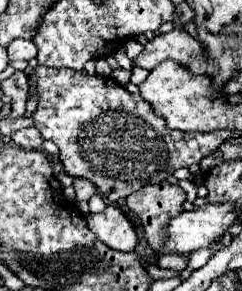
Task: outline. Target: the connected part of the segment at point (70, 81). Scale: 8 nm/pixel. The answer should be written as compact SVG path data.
M36 67L36 83L38 83L38 109L32 119L36 121L36 129L44 139L50 139L60 149L60 159L64 171L70 177L88 177L112 205L138 191L148 183L166 181L180 167L198 165L206 155L214 153L218 145L218 133L184 133L172 131L164 123L162 117L154 115L150 103L144 103L140 95L128 93L118 81L102 75L88 75L86 71L68 71L54 67Z

